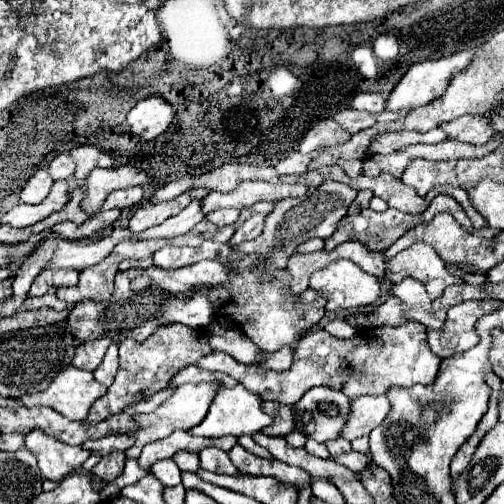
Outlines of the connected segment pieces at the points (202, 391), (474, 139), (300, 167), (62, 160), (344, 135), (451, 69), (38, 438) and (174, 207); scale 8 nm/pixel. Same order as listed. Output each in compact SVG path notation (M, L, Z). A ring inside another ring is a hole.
M211 381L211 383L185 383L185 385L177 385L173 395L161 403L153 413L147 413L147 415L137 415L137 421L141 421L141 429L137 433L131 433L135 437L135 445L131 449L125 451L127 457L139 457L141 449L147 445L147 443L153 443L157 439L165 439L167 435L171 435L175 429L191 429L195 425L199 425L205 415L207 415L207 409L215 397L215 393L219 391L219 383L217 381Z
M481 115L457 117L457 119L441 125L441 129L445 129L445 133L449 133L451 139L465 141L471 145L485 145L495 135L489 119L481 117Z
M293 150L287 157L279 161L275 168L284 175L303 174L307 171L309 161L309 157L305 158L303 155L299 155L298 151Z
M61 153L57 155L51 165L49 165L49 175L55 179L55 181L61 181L61 179L67 179L75 173L75 163L71 159L71 155L67 153Z
M325 119L319 121L301 141L299 151L301 153L311 153L315 149L327 149L339 143L345 143L351 137L349 131L345 131L339 123L335 123L333 119Z
M473 49L473 51L455 53L451 57L441 57L441 59L435 59L435 61L423 61L423 63L411 65L409 71L403 75L403 79L391 91L391 95L387 99L387 109L389 111L415 109L415 107L421 107L421 105L427 105L427 103L435 101L437 97L441 97L447 91L451 79L471 65L471 61L477 57L477 53L479 53L479 49Z
M39 429L31 431L25 437L25 447L35 453L41 475L51 481L61 481L65 475L79 469L91 455L89 449L61 443L55 437L41 433Z
M191 189L191 191L181 193L179 197L175 197L171 201L145 203L129 219L129 231L145 231L149 227L155 227L155 225L163 223L165 219L169 219L169 217L177 215L179 211L183 211L193 199L205 199L207 193L209 193L207 189Z

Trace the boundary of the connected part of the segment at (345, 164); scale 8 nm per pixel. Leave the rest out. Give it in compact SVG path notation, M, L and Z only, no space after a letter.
M333 159L333 163L343 167L343 171L351 178L356 178L363 173L363 160Z

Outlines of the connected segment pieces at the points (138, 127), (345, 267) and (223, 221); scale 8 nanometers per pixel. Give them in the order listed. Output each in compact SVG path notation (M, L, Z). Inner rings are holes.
M147 97L139 101L129 113L127 113L127 125L131 127L131 135L153 141L159 137L169 123L173 121L171 105L163 97Z
M339 259L329 267L315 271L309 287L327 299L325 309L347 313L353 309L371 307L379 299L379 281L349 259Z
M217 209L217 211L211 211L205 215L211 223L215 223L217 227L227 227L227 225L233 225L237 219L239 219L239 209Z

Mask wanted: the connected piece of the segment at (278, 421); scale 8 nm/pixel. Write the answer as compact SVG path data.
M279 405L279 409L275 411L273 425L269 425L269 429L263 429L263 433L271 435L271 437L287 437L293 429L295 429L295 421L293 421L291 407Z

